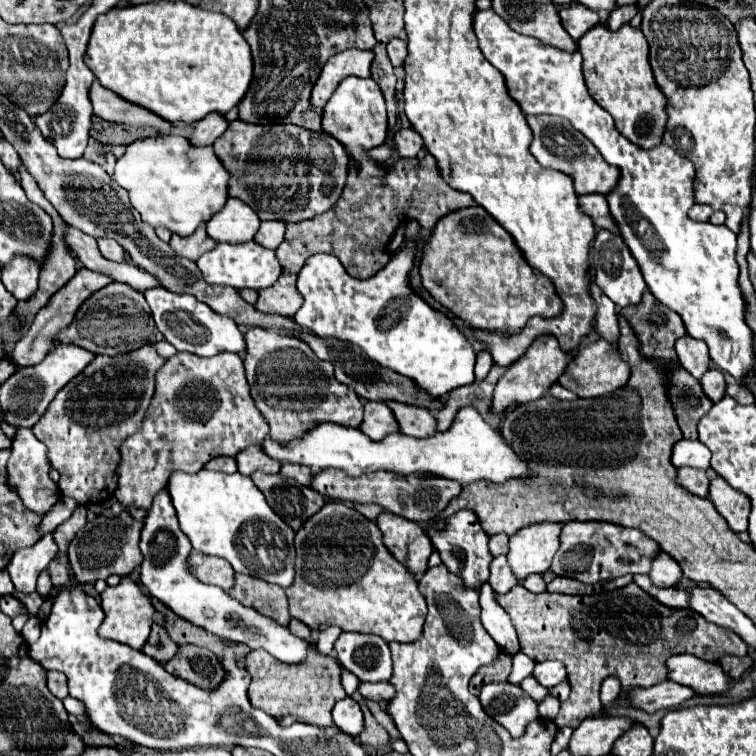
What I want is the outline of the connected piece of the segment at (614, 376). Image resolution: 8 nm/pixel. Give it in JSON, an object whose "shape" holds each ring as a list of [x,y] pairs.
{"shape":[[[592,341],[592,343],[582,343],[574,355],[574,359],[568,363],[566,371],[558,379],[562,387],[570,389],[578,397],[600,397],[606,393],[612,393],[624,383],[628,383],[630,377],[630,365],[620,357],[620,353],[608,343],[608,341]]]}

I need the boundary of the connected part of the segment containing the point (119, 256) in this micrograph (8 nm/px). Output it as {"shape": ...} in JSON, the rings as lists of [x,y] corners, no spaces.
{"shape":[[[98,239],[98,249],[104,259],[118,261],[118,263],[124,261],[124,249],[120,249],[120,245],[112,239]]]}

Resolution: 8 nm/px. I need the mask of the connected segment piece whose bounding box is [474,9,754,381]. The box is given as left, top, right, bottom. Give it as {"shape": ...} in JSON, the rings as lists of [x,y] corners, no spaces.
{"shape":[[[492,9],[476,11],[474,13],[474,31],[480,43],[480,51],[484,57],[504,75],[506,87],[510,97],[520,105],[520,109],[526,115],[538,115],[538,113],[552,113],[566,117],[576,131],[580,131],[584,137],[592,141],[592,145],[598,149],[598,153],[606,159],[606,163],[616,165],[620,169],[620,181],[618,185],[606,195],[608,209],[612,219],[618,225],[618,233],[628,245],[632,257],[636,259],[648,289],[652,295],[672,311],[676,311],[690,337],[702,339],[708,345],[710,359],[724,371],[736,377],[736,381],[742,381],[744,377],[754,375],[754,351],[752,351],[752,333],[744,321],[744,299],[738,289],[738,263],[736,263],[736,235],[726,229],[724,225],[712,225],[712,223],[698,223],[688,217],[688,209],[695,204],[694,189],[694,165],[690,159],[678,155],[672,147],[662,145],[656,149],[640,149],[632,145],[626,137],[622,137],[616,127],[614,119],[608,111],[604,111],[586,91],[584,79],[582,79],[582,55],[578,51],[562,51],[552,45],[544,45],[542,41],[534,37],[520,35],[510,29],[502,17],[498,17]]]}

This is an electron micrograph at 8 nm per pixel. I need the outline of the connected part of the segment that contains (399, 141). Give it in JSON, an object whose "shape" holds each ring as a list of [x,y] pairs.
{"shape":[[[412,127],[394,133],[394,149],[400,157],[416,157],[422,147],[422,137]]]}

